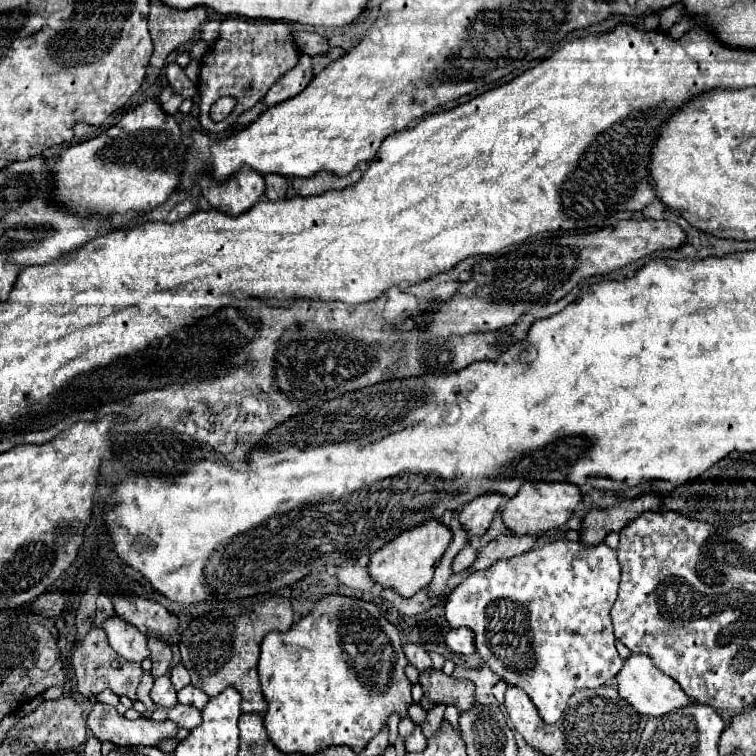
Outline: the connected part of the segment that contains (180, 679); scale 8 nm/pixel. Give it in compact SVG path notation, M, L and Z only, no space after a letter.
M175 665L171 669L171 673L169 673L169 679L171 679L171 683L175 685L177 691L189 685L189 673L187 673L187 669L183 665Z

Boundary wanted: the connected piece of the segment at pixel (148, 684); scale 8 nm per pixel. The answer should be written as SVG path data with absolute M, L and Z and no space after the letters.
M145 673L143 679L141 679L141 683L139 683L139 701L147 707L147 711L153 711L153 709L155 709L155 703L153 703L151 697L149 697L151 687L153 687L153 675Z

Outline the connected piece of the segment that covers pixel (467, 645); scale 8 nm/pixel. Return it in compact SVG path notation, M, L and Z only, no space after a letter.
M451 629L445 635L445 645L449 651L459 655L475 653L475 641L471 641L471 629Z

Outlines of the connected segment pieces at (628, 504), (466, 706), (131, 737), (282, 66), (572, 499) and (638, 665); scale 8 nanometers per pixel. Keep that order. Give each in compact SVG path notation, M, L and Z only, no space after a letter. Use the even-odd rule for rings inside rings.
M647 495L639 499L625 499L613 509L593 509L581 521L579 541L595 547L605 541L609 533L619 533L627 523L647 511Z
M429 669L427 673L419 675L419 683L423 687L423 699L421 707L429 711L433 705L455 705L459 713L465 713L473 707L475 703L475 685L469 681L459 681L443 671Z
M97 703L87 719L91 733L103 743L111 741L113 745L151 745L157 747L163 739L177 737L179 725L173 721L151 721L147 717L139 717L137 721L129 721L117 713L115 707Z
M225 19L221 21L217 41L205 51L201 57L201 71L199 71L199 93L201 93L201 127L211 133L221 133L235 125L237 117L251 109L257 101L265 97L269 87L279 81L289 69L293 69L299 61L297 49L297 33L287 23L271 23L271 21L241 21L241 19ZM219 97L235 97L237 105L231 115L221 121L213 123L209 117L211 105Z
M527 481L521 485L521 491L507 501L503 523L515 535L539 535L549 529L557 529L569 521L581 503L581 489L571 483L547 483L547 481Z
M633 653L625 661L619 675L615 677L615 683L617 683L619 695L625 697L625 701L629 701L635 707L635 711L639 711L641 715L647 715L647 717L661 717L665 713L671 713L675 709L681 709L681 707L687 707L693 703L691 697L679 687L679 683L675 683L675 679L667 677L665 673L659 673L659 669L655 669L655 665L651 665L647 655Z

